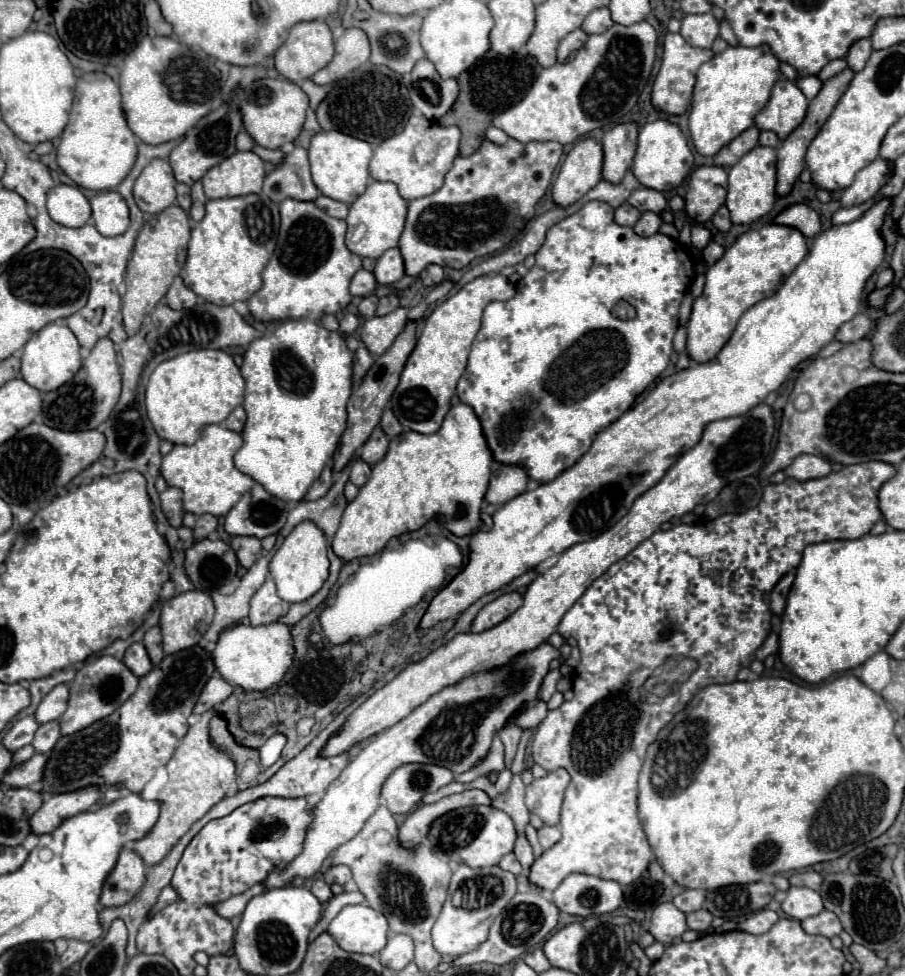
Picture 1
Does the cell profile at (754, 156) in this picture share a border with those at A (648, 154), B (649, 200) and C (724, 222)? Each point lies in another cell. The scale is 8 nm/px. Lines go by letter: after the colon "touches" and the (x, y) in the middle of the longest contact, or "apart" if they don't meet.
A: apart
B: apart
C: touches (729, 214)

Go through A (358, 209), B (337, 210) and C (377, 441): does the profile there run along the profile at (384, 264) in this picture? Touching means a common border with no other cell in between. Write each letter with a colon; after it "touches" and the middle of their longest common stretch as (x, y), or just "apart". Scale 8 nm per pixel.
A: touches (386, 250)
B: apart
C: apart

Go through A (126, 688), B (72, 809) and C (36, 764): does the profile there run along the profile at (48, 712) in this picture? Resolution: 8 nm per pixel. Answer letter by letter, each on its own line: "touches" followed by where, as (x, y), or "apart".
A: touches (67, 702)
B: apart
C: apart

